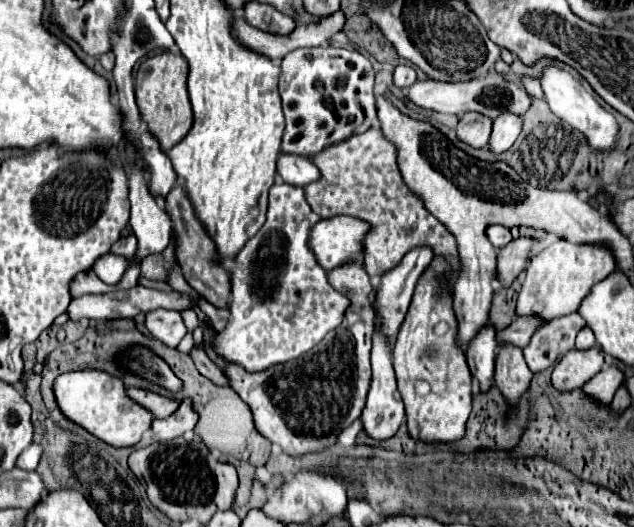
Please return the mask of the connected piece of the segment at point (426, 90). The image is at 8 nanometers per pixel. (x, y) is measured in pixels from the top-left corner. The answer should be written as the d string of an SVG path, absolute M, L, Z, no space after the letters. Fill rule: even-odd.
M488 74L484 78L474 78L470 82L460 82L460 84L448 84L448 82L434 82L434 80L424 80L416 82L408 90L404 90L404 98L418 108L424 110L434 110L442 114L456 114L462 116L466 112L478 112L488 118L496 118L502 112L512 112L522 116L530 108L530 94L518 88L514 82L508 82L500 74Z

